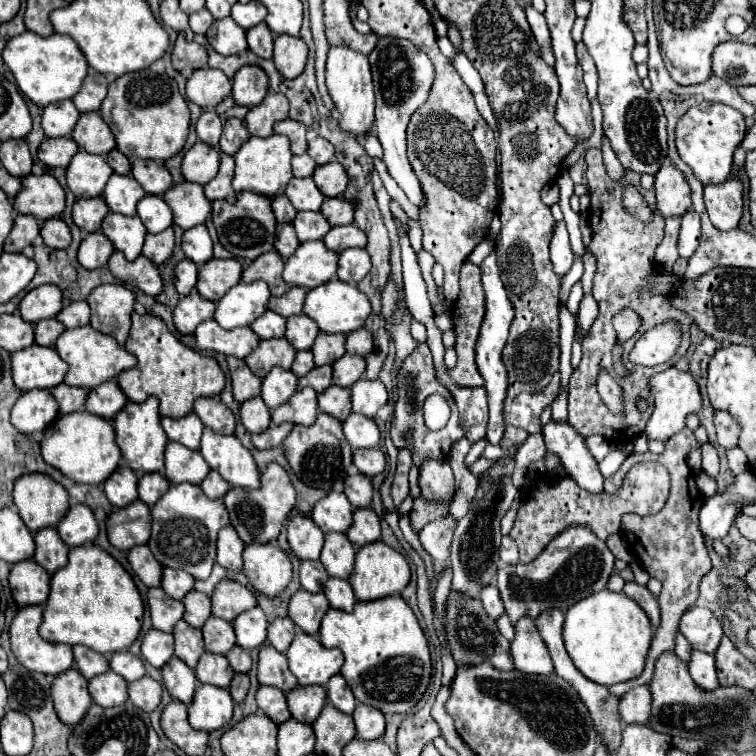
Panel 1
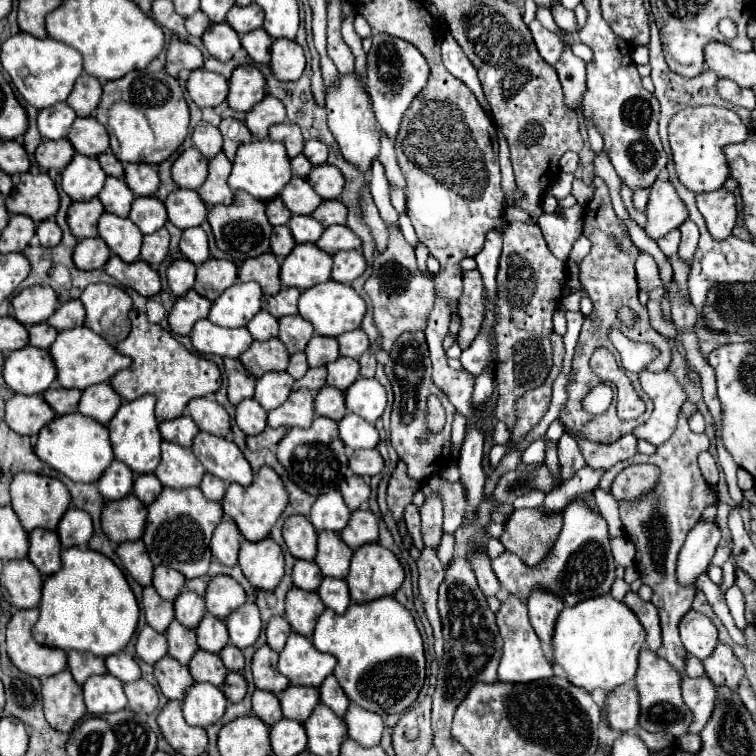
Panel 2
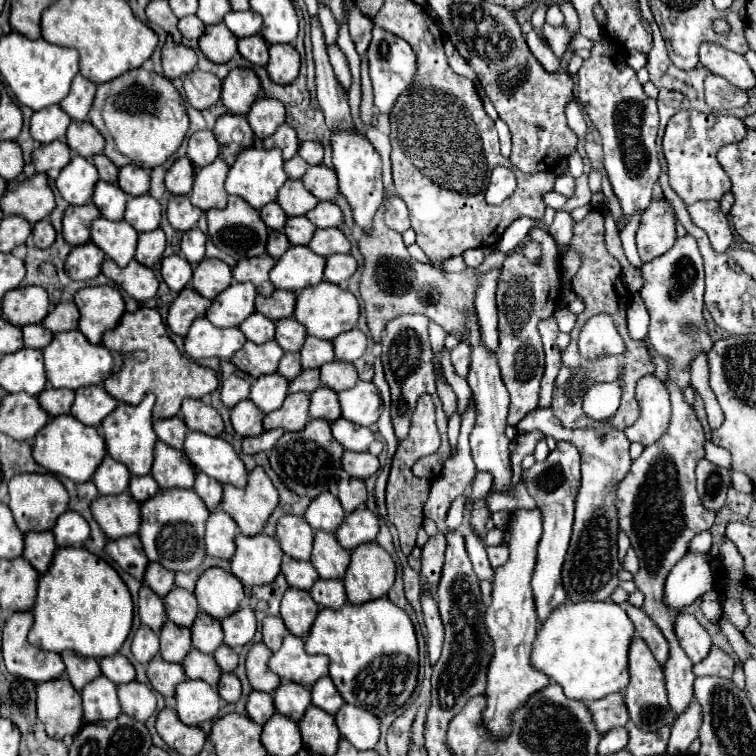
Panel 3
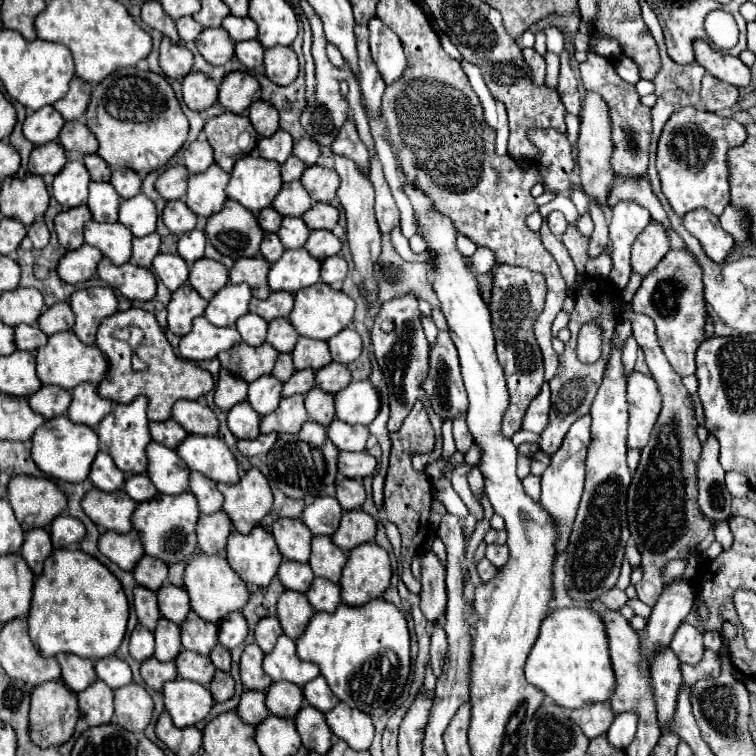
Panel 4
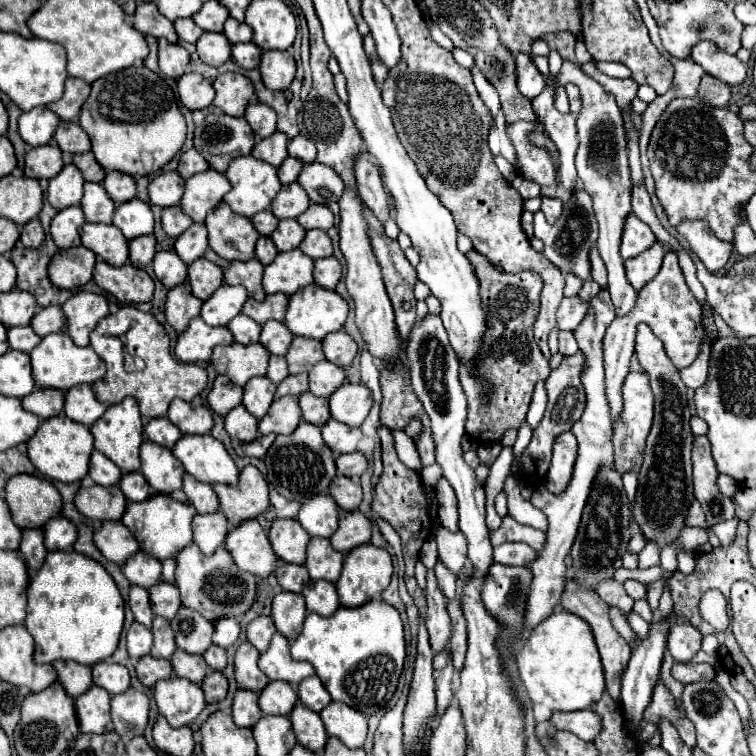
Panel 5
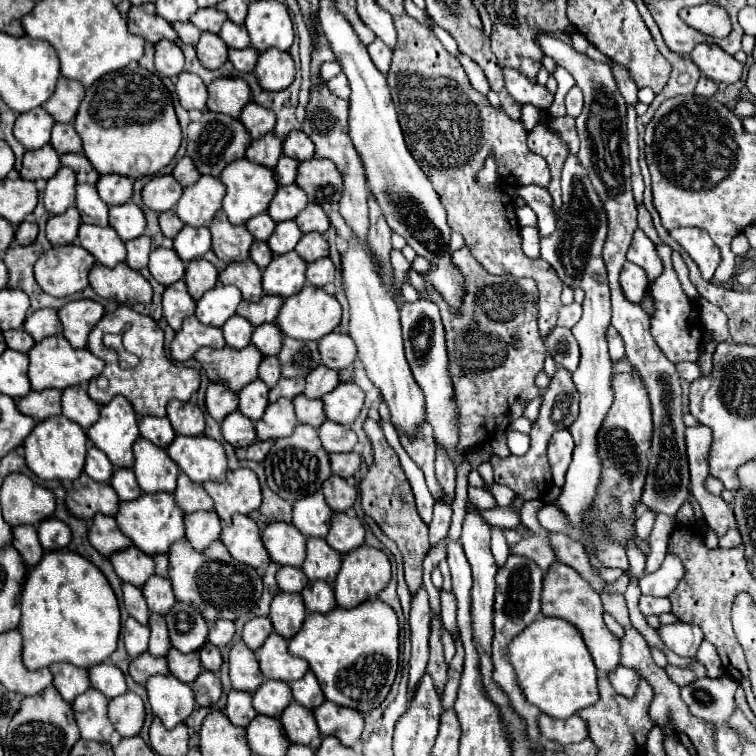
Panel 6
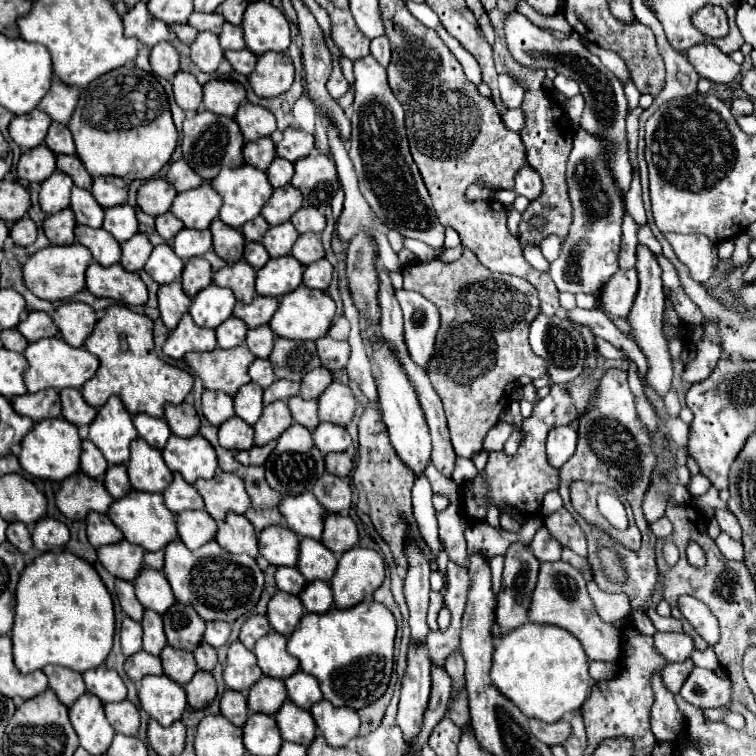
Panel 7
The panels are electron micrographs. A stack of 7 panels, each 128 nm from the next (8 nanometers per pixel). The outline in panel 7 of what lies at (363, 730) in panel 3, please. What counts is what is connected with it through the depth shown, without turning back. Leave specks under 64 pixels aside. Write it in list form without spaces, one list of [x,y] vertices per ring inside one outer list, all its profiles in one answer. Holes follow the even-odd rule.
[[[320,700],[310,708],[310,714],[332,748],[346,746],[358,734],[360,718],[352,708],[334,708],[328,700]]]

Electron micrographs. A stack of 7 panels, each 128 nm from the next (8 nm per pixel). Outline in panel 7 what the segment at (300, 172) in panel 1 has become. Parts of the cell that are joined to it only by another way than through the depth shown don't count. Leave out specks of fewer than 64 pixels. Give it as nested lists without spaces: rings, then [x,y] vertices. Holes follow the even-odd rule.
[[[274,158],[274,162],[268,166],[266,174],[268,174],[270,184],[274,188],[280,188],[280,186],[284,186],[284,184],[288,184],[292,180],[294,166],[292,166],[292,162],[288,162],[284,158]]]

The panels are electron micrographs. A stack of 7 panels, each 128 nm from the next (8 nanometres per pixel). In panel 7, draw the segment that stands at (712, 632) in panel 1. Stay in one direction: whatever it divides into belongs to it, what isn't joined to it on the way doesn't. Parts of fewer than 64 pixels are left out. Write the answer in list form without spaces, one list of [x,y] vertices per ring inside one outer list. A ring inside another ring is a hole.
[[[658,632],[654,636],[654,648],[662,658],[666,658],[666,662],[684,662],[690,658],[694,642],[686,632],[680,634]]]

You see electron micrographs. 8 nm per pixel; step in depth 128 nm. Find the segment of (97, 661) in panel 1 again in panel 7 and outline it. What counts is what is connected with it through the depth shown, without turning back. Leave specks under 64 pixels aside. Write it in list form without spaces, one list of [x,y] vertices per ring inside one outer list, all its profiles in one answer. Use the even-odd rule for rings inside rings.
[[[44,666],[42,672],[48,676],[50,688],[56,692],[58,700],[64,706],[70,706],[76,698],[86,694],[86,684],[82,680],[82,674],[60,666]]]

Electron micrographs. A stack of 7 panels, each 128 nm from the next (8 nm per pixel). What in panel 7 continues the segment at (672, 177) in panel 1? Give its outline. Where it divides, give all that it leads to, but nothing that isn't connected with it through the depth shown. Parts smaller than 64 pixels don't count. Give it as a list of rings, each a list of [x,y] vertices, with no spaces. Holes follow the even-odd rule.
[[[618,270],[616,274],[612,274],[612,280],[608,280],[608,284],[604,284],[604,292],[600,294],[600,302],[598,306],[604,308],[604,312],[608,314],[608,318],[626,318],[630,308],[632,308],[632,300],[636,296],[636,270]]]

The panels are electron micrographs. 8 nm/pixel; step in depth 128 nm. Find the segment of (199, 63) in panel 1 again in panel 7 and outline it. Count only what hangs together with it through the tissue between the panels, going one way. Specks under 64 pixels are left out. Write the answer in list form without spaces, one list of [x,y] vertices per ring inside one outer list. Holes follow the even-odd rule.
[[[160,42],[150,50],[150,66],[156,76],[172,80],[174,74],[180,70],[178,52],[170,42]]]

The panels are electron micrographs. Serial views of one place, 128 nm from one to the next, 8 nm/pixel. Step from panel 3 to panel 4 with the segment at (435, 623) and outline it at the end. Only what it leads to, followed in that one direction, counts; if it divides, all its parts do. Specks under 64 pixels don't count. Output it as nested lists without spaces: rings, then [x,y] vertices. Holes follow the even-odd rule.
[[[432,624],[432,626],[430,626],[430,632],[432,632],[432,642],[430,642],[430,660],[432,660],[434,674],[440,676],[442,668],[444,668],[444,656],[446,656],[446,650],[448,650],[446,632],[442,630],[440,624]]]

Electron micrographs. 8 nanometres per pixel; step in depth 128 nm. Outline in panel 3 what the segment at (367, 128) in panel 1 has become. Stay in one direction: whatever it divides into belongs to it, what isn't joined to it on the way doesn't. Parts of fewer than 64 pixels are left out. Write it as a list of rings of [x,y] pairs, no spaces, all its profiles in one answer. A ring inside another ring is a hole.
[[[342,130],[332,136],[332,162],[334,170],[338,174],[338,188],[340,194],[348,200],[354,222],[360,226],[364,232],[372,230],[372,220],[380,204],[384,202],[384,186],[382,186],[382,162],[374,146],[360,134]]]

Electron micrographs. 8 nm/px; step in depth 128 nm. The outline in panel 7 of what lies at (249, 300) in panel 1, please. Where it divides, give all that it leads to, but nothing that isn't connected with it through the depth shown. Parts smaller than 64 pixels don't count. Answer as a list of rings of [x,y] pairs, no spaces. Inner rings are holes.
[[[210,284],[208,288],[198,292],[198,296],[192,300],[188,312],[198,326],[216,328],[218,324],[222,324],[226,318],[232,316],[234,304],[236,304],[236,298],[232,296],[232,292],[228,288]]]

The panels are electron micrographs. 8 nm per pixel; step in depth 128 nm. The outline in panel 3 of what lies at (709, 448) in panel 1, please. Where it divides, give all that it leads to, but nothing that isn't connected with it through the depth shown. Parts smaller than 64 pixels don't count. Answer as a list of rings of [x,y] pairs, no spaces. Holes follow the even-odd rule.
[[[702,458],[696,468],[696,478],[698,478],[698,494],[704,508],[718,514],[726,502],[726,492],[730,488],[730,472]]]

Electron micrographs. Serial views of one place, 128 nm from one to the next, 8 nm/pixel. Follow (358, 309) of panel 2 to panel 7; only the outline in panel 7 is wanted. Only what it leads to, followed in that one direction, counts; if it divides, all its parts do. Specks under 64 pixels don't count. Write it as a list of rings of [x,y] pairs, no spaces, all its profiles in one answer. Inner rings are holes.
[[[300,286],[300,288],[292,290],[292,292],[288,292],[280,298],[280,306],[274,312],[268,326],[272,328],[272,332],[276,336],[292,338],[292,340],[312,340],[314,342],[328,332],[332,318],[334,318],[334,312],[336,312],[336,304],[326,292]]]

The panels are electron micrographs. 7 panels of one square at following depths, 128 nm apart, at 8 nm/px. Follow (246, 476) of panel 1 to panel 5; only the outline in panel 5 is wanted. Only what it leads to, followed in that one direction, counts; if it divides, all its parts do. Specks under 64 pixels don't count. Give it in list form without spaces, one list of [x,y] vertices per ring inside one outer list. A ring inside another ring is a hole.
[[[210,434],[182,436],[172,454],[182,462],[184,470],[196,480],[228,480],[218,484],[236,484],[238,468],[224,444]]]

